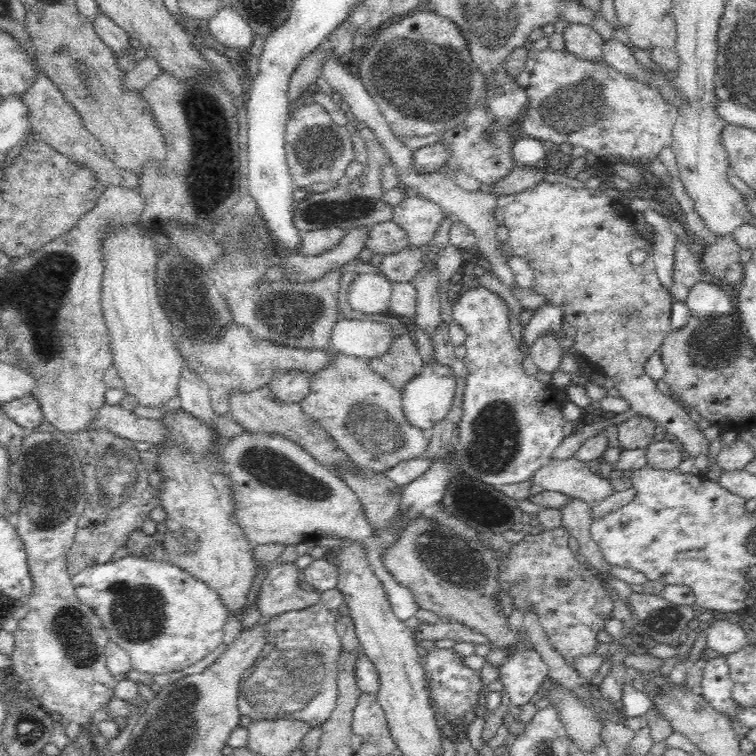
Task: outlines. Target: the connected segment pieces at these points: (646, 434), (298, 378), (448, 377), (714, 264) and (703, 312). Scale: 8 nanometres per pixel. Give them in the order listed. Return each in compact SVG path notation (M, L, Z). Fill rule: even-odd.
M633 413L628 420L618 425L618 440L622 450L644 449L654 440L655 422L642 415Z
M290 369L278 371L269 382L270 393L282 403L299 403L310 390L310 375L308 371Z
M435 361L426 363L420 370L420 374L401 390L403 413L412 426L427 432L446 418L455 399L455 392L456 376L454 371L449 366L438 364Z
M732 234L723 236L715 243L704 245L704 247L700 260L702 269L720 279L725 278L725 272L732 263L740 262L740 254L743 251Z
M698 281L685 300L691 316L698 319L721 317L732 313L730 296L714 283Z

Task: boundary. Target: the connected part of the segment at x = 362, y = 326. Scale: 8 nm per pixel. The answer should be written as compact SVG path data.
M337 319L329 345L335 352L378 360L391 348L396 335L386 322Z

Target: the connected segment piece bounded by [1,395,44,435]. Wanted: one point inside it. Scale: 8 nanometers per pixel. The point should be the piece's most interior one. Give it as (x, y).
(26, 411)

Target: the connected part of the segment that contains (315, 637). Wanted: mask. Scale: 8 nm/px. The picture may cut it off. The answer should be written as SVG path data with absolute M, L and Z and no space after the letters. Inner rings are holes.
M336 588L318 597L318 603L278 615L266 624L265 654L241 680L237 700L242 716L248 716L252 721L297 718L312 727L323 725L334 711L337 662L341 653L336 620L346 611L347 605Z

